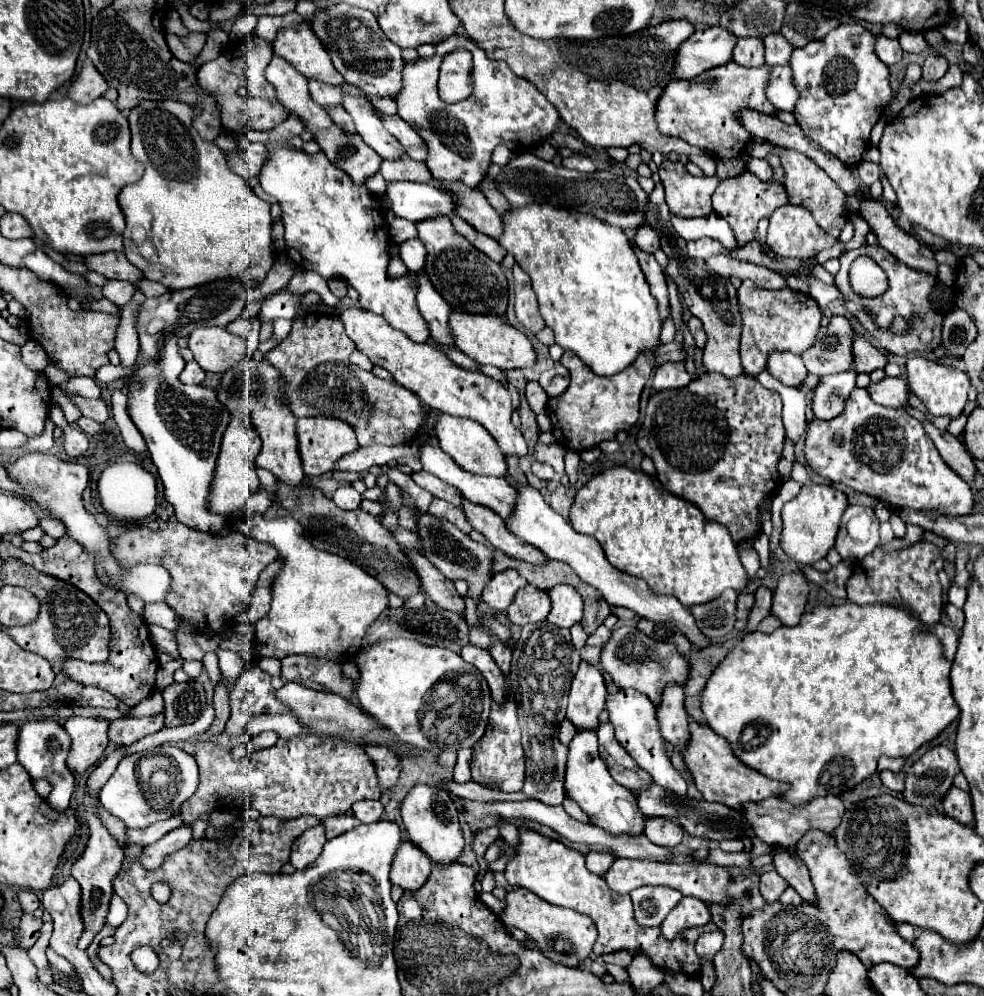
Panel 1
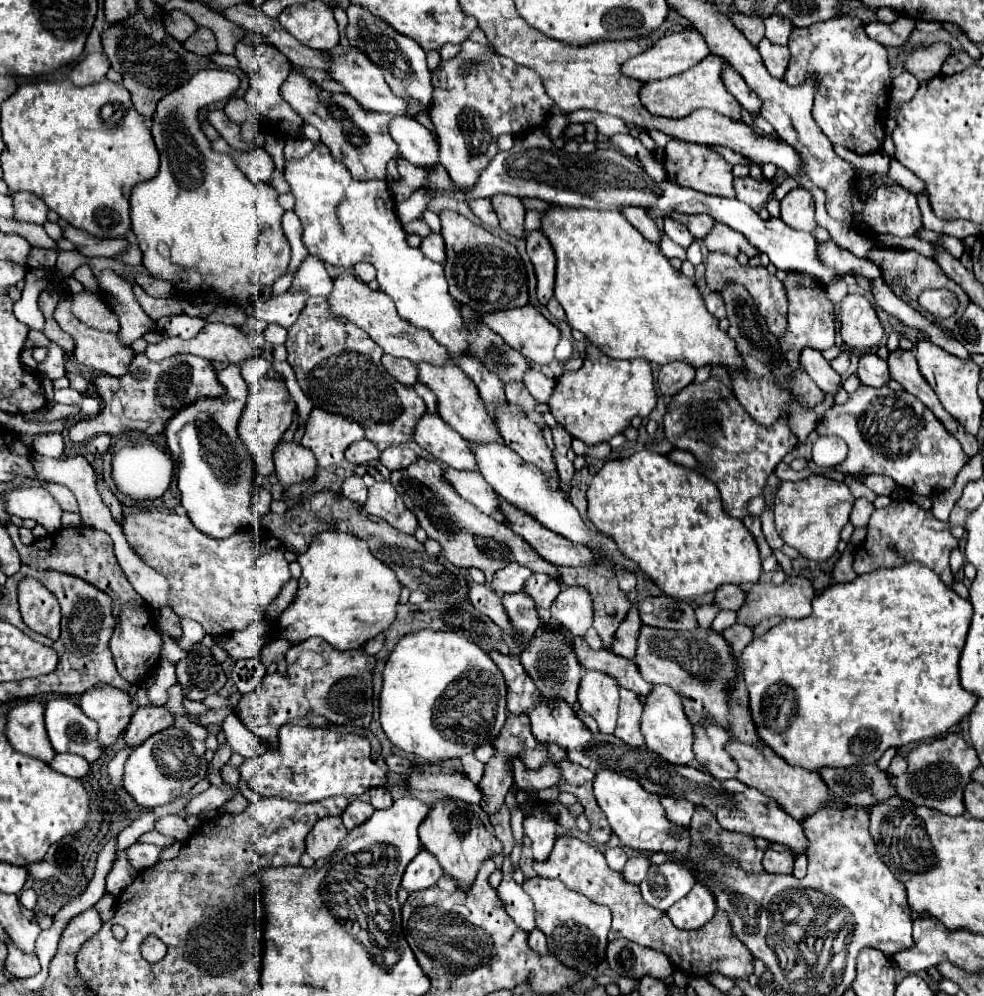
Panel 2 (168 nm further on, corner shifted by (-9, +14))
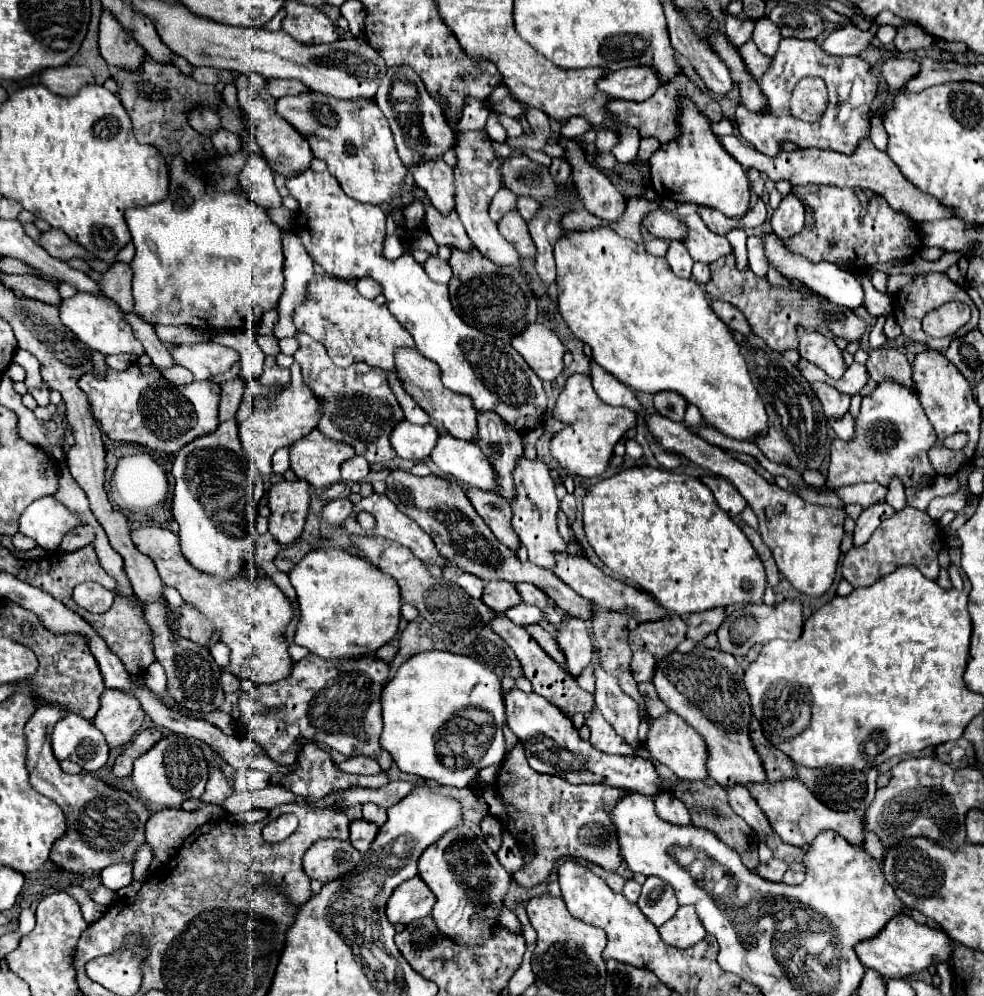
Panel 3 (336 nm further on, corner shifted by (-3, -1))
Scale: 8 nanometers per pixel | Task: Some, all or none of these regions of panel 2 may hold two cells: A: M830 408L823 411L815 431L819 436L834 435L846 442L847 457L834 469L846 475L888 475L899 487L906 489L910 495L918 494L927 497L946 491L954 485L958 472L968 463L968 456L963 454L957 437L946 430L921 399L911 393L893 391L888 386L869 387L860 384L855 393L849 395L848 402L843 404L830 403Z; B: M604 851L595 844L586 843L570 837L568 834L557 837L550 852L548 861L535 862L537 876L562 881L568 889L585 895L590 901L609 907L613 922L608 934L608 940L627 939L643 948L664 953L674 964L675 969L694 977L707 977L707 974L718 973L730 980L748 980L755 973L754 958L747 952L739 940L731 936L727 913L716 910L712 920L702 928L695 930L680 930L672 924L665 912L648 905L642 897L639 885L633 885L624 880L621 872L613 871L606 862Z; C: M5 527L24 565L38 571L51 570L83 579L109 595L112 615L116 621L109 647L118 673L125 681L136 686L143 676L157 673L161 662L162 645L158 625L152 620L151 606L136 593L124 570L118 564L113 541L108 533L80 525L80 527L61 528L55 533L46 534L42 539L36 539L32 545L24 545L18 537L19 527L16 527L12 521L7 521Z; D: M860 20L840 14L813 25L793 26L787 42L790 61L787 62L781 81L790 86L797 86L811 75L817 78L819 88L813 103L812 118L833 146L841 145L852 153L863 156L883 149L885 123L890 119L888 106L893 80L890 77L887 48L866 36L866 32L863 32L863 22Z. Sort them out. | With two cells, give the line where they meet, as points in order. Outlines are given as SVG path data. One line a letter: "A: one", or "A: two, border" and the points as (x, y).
A: one
B: one
C: one
D: one

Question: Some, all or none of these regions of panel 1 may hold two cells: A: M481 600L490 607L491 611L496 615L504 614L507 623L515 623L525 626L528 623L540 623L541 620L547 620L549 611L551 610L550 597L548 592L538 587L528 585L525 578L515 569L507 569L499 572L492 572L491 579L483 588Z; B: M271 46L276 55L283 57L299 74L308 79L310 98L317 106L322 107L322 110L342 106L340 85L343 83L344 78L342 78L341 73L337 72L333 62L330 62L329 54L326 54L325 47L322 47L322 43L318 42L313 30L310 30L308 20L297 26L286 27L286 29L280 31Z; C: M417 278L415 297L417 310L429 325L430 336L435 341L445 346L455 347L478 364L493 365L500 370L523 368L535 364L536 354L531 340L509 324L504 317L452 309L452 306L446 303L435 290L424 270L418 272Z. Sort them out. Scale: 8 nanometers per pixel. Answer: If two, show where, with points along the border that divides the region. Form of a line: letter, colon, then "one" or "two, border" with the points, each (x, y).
A: two, border (527, 585), (525, 584), (514, 595), (514, 599), (506, 607), (504, 613)
B: two, border (308, 82), (320, 81), (339, 86)
C: two, border (452, 309), (448, 314), (447, 324), (453, 346)

